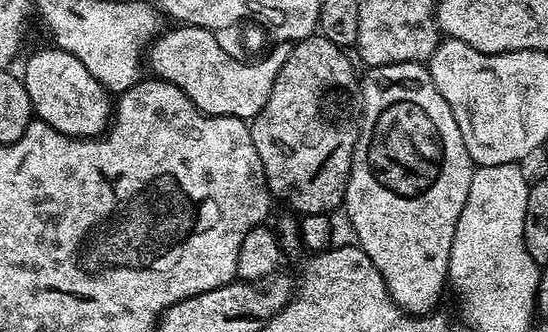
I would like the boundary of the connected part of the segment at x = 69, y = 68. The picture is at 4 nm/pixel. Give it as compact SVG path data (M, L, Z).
M60 49L52 50L37 51L25 63L23 82L31 97L34 116L40 122L51 125L59 133L73 135L76 139L92 139L102 134L108 128L111 116L115 111L110 92L105 90L99 80L91 77L91 73L87 73L87 65L83 65L83 61L79 61L79 57Z

